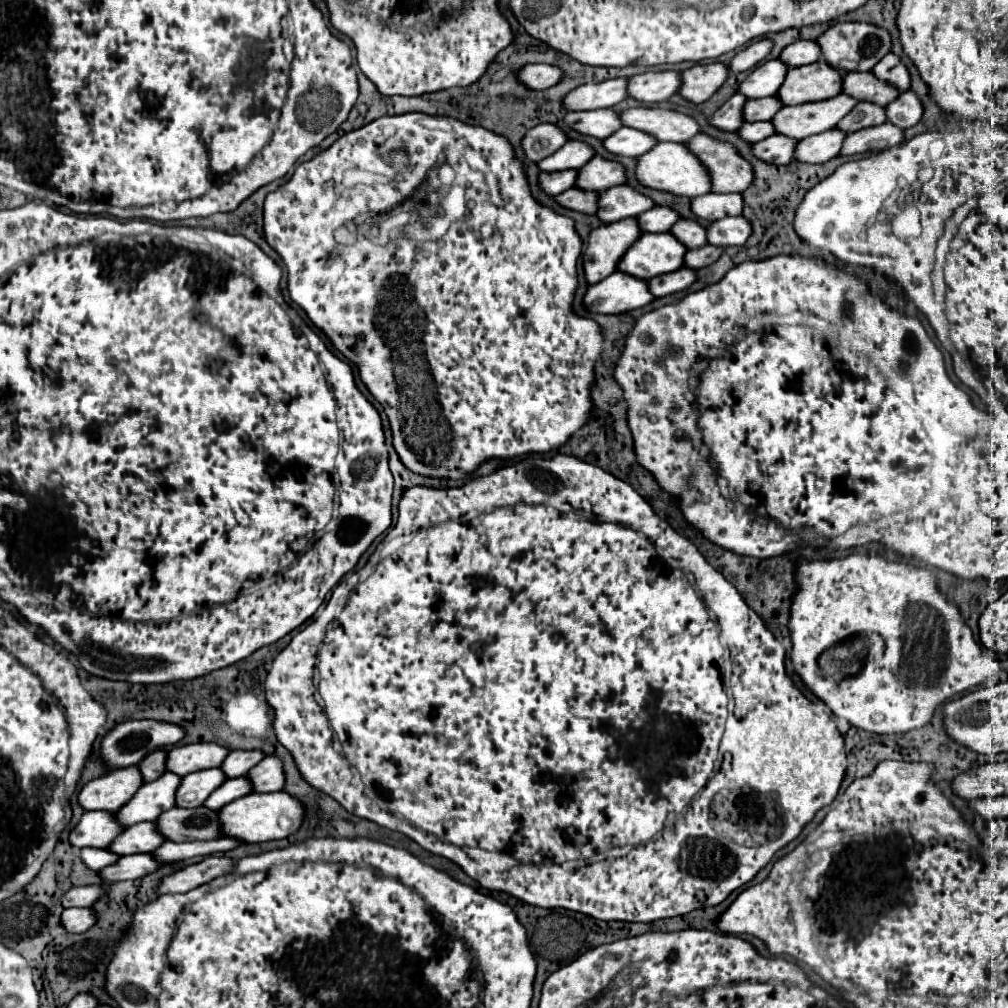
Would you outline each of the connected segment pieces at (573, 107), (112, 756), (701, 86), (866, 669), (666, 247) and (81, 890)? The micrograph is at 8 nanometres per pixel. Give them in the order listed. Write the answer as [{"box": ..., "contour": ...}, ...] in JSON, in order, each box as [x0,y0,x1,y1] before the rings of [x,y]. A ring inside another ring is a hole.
[{"box":[563,79,627,111],"contour":[[[609,79],[603,83],[581,85],[579,89],[569,91],[563,97],[563,109],[567,111],[593,111],[593,109],[609,109],[619,101],[627,99],[625,93],[627,79]]]},{"box":[99,721,185,769],"contour":[[[125,721],[125,723],[115,725],[101,739],[99,759],[109,769],[125,769],[125,767],[137,765],[145,755],[149,755],[157,749],[167,749],[167,747],[179,743],[183,735],[185,735],[183,729],[177,729],[177,725],[165,725],[163,721]]]},{"box":[679,63,729,105],"contour":[[[707,63],[693,65],[691,69],[681,73],[679,95],[695,105],[707,101],[727,79],[729,71],[725,71],[723,63]]]},{"box":[789,555,1001,733],"contour":[[[849,555],[839,561],[799,561],[797,565],[799,591],[793,595],[789,619],[795,671],[837,717],[871,733],[917,729],[931,719],[937,705],[1001,671],[1001,659],[995,659],[973,641],[971,629],[961,621],[957,607],[941,597],[933,573],[899,565],[903,563],[889,563],[873,555]]]},{"box":[617,233,685,281],"contour":[[[643,233],[617,263],[617,271],[649,281],[681,269],[685,247],[671,233]]]},{"box":[61,887,101,907],"contour":[[[73,887],[69,889],[63,897],[61,897],[61,905],[67,907],[89,907],[93,905],[93,901],[97,901],[97,897],[101,897],[101,887]]]}]

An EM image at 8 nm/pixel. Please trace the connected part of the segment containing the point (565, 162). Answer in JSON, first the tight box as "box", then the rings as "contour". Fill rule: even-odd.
{"box":[537,141,593,173],"contour":[[[567,141],[557,153],[541,159],[537,163],[539,171],[545,173],[555,173],[555,171],[565,171],[565,169],[581,169],[589,159],[593,157],[593,149],[583,143],[583,141]]]}

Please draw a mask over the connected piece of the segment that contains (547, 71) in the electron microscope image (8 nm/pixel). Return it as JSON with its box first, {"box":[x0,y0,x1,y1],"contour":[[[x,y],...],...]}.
{"box":[517,65,561,91],"contour":[[[525,65],[517,71],[517,81],[527,89],[541,91],[557,85],[557,81],[561,81],[561,73],[557,73],[555,65]]]}

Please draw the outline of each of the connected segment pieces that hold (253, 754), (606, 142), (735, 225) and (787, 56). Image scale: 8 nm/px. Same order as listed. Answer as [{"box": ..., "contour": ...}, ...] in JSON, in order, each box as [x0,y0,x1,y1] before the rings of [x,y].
[{"box":[221,751,265,779],"contour":[[[233,751],[225,757],[225,761],[221,763],[221,771],[225,773],[227,779],[235,779],[235,777],[243,777],[245,773],[249,773],[249,769],[253,765],[257,765],[257,761],[261,761],[265,755],[261,751]]]},{"box":[603,127,657,157],"contour":[[[621,127],[613,135],[603,139],[603,147],[609,153],[621,157],[639,157],[641,153],[647,153],[655,143],[657,141],[653,141],[651,137],[645,137],[643,133],[637,133],[637,129],[629,127]]]},{"box":[707,215,751,249],"contour":[[[741,215],[713,221],[707,227],[707,243],[723,249],[733,245],[743,245],[749,239],[749,235],[751,235],[751,225]]]},{"box":[779,41,821,67],"contour":[[[795,41],[787,45],[779,61],[783,61],[787,67],[801,67],[801,65],[811,65],[821,57],[821,49],[817,49],[815,41]]]}]

